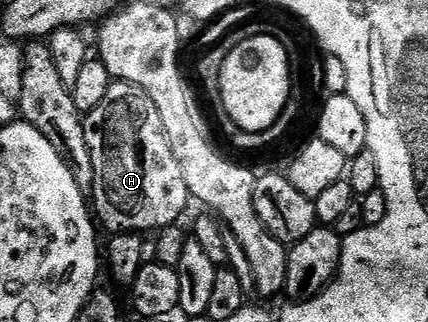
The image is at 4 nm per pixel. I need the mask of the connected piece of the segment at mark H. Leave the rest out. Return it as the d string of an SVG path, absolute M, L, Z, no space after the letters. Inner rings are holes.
M111 83L108 94L104 94L104 102L100 102L96 110L85 113L82 125L94 171L92 212L100 224L102 219L103 226L111 228L109 231L114 234L150 234L150 231L153 233L183 219L182 211L185 210L186 203L191 203L192 197L184 182L180 162L176 162L176 154L172 154L168 146L168 134L164 134L160 110L156 110L156 102L152 102L152 98L144 89L137 88L134 84Z

